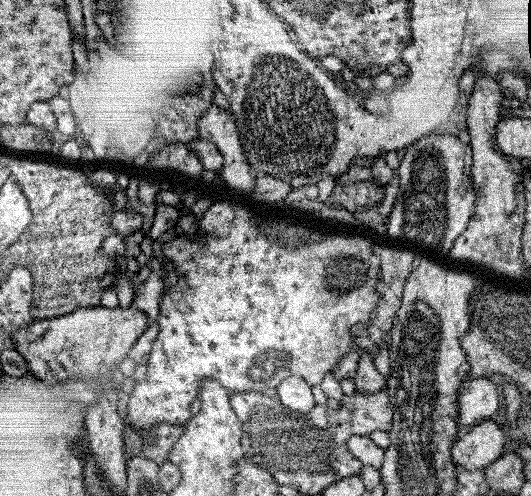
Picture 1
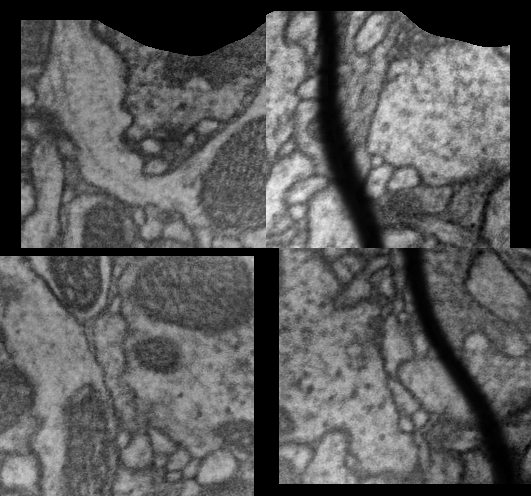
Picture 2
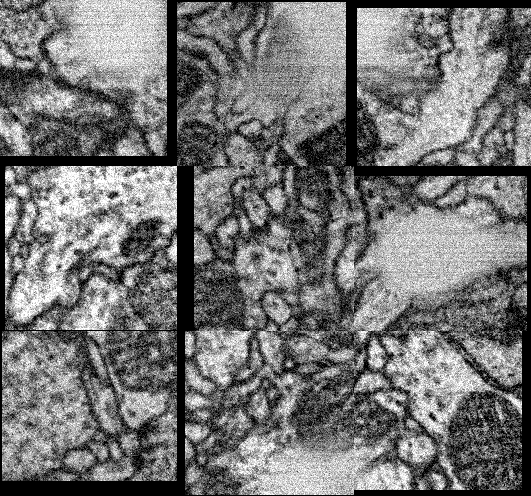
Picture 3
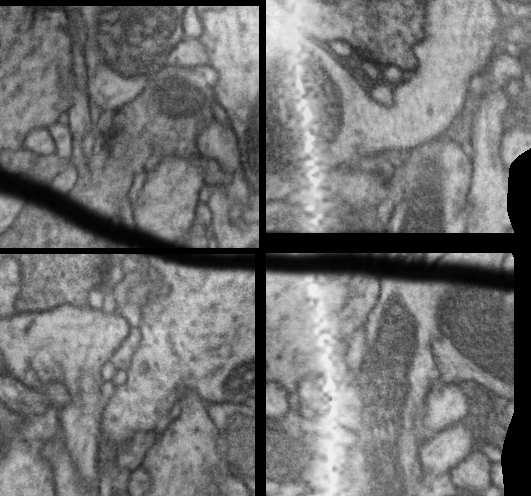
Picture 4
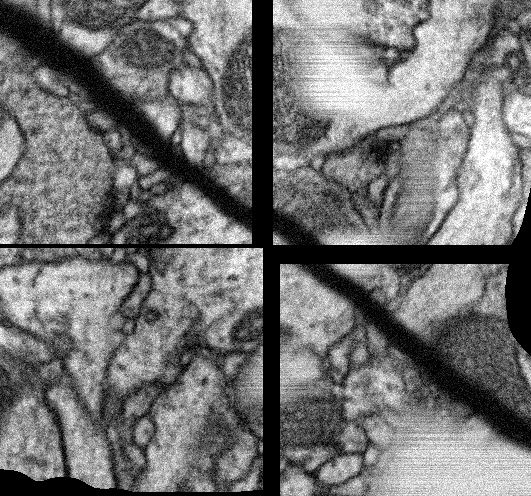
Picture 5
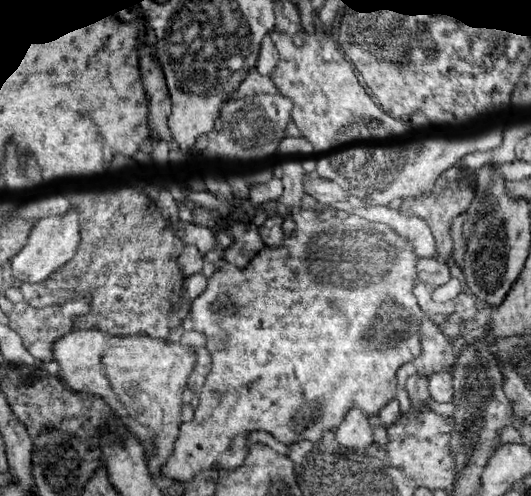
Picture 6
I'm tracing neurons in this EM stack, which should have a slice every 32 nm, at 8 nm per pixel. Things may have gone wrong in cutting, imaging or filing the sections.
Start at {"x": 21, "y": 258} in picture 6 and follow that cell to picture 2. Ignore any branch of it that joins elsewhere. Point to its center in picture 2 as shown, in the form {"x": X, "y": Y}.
{"x": 489, "y": 283}

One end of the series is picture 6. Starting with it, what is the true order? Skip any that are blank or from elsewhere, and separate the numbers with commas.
6, 3, 5, 4, 1, 2

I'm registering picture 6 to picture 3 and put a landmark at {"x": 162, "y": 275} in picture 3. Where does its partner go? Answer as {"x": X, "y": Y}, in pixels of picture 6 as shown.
{"x": 327, "y": 456}

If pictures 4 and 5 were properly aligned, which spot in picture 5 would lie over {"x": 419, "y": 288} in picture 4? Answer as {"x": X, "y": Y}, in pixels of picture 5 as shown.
{"x": 420, "y": 324}

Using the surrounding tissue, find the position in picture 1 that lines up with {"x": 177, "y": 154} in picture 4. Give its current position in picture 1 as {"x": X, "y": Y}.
{"x": 177, "y": 137}

